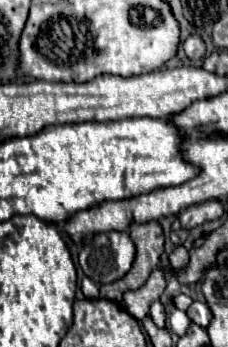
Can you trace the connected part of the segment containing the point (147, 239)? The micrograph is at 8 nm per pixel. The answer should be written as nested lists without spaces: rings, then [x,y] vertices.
[[[158,222],[132,224],[130,238],[136,244],[136,260],[134,260],[130,272],[124,278],[120,278],[118,282],[112,282],[112,284],[106,284],[100,288],[100,298],[112,300],[122,308],[126,308],[126,304],[122,302],[124,292],[138,290],[140,286],[144,286],[150,272],[158,268],[160,256],[164,252],[164,234],[162,234],[162,228]]]

